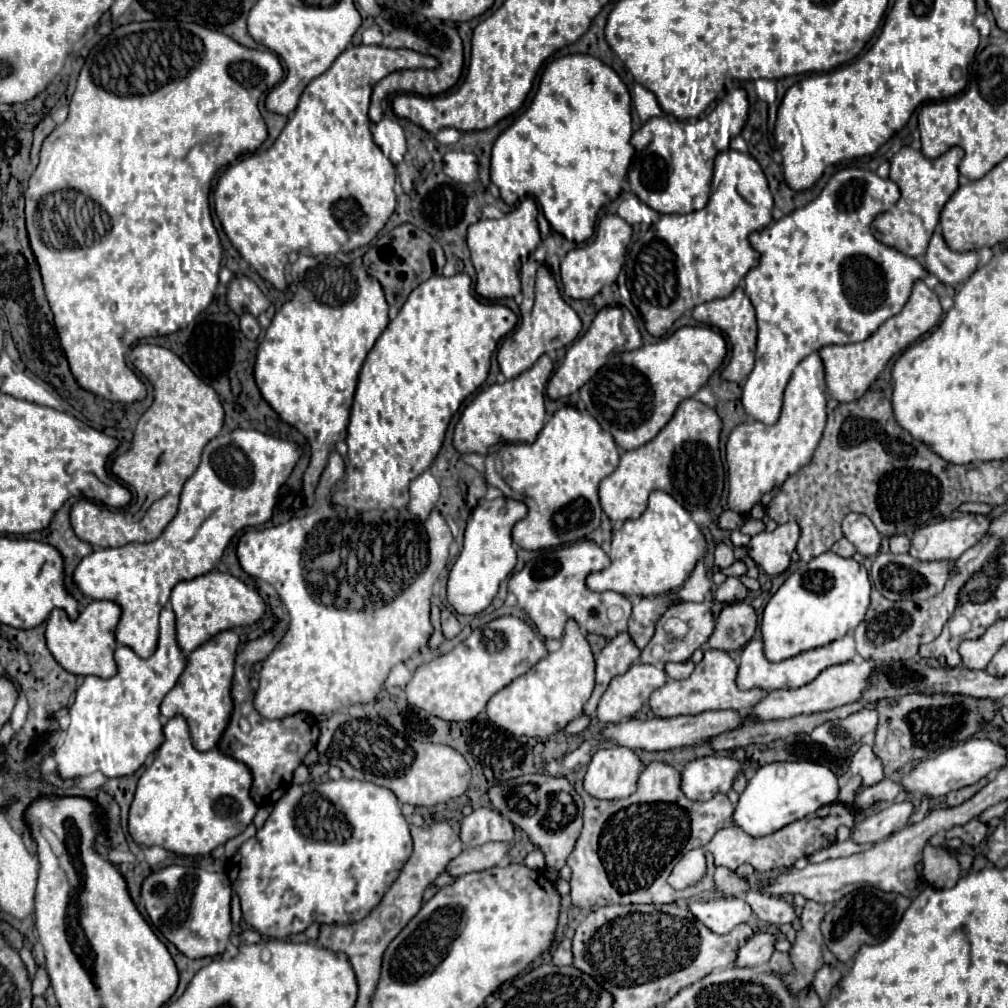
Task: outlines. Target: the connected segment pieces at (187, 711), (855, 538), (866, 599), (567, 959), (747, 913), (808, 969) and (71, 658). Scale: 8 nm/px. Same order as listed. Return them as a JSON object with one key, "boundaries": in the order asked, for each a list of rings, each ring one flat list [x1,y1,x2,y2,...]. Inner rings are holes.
{"boundaries":[[[220,632,200,648,196,648,188,656,188,666,182,672,178,684,166,694,162,700,160,712,166,718,172,716,184,716,190,726,192,742,198,750,206,752,212,750,218,742,220,736,224,734,224,728,228,726,228,716,232,714,232,668,236,664,236,650,240,646,240,638,232,632]],[[858,512,846,514,846,518,842,520,842,532,862,556,874,556,880,548,882,536,880,532,876,532,876,526,872,524,872,520,868,520,868,516,864,514,858,514]],[[824,552,800,566,786,578,764,608,760,632,766,658,770,662,780,662,846,636,860,624,860,620,864,620,870,604,870,590,872,586,866,568,852,558]],[[564,938,562,944,558,946,556,954,552,956,552,962,556,966,572,966,572,960,574,960,574,956,572,956,572,942,568,938]],[[694,898,688,908,704,926,716,934,728,934,734,926,748,922,752,916,752,908,742,898]],[[808,900,802,914,800,922,802,928,798,932,796,942,792,944,790,956,794,964,794,982,790,986,792,994,796,994,800,988,808,988,812,984,814,974,824,966,822,960,822,932,820,932,820,922,824,918,824,904]],[[94,600,90,602,78,620,68,620,66,612,62,608,54,608,48,622,46,622,46,644,56,662,72,672,72,674,82,674,82,676,100,676,100,678,112,678,116,674,116,660,114,660,114,650,116,650,116,638,114,630,120,622,120,606,116,602,108,600]]]}

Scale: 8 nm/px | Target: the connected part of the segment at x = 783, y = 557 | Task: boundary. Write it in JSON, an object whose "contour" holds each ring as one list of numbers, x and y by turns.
{"contour":[[788,522,778,526,774,532,762,532,752,536,748,552,752,560,762,566,770,576,782,574,790,566,790,556,800,538,800,526]]}

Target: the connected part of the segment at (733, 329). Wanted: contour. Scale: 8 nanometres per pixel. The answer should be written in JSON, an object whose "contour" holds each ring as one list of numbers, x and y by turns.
{"contour":[[738,286,730,296,726,298,718,298,718,300,710,300,710,302,704,302,700,306,696,306,692,310,692,318,696,322,702,322,702,324,708,324,708,326,716,326,720,328,728,340,732,342,732,358,730,358,730,364,724,368,722,372,722,378,726,380,732,380,732,382,742,382,748,378,748,374,752,372,754,368,754,352,756,352,756,314,754,314,754,306,750,302,750,298,744,294,744,288]]}

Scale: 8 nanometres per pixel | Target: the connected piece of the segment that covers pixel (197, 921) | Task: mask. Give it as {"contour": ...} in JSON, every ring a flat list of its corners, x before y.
{"contour":[[188,866,162,868,160,872,152,872,142,884,144,908,152,924,168,942,192,960,218,956,226,950,232,934,230,894,228,876]]}

